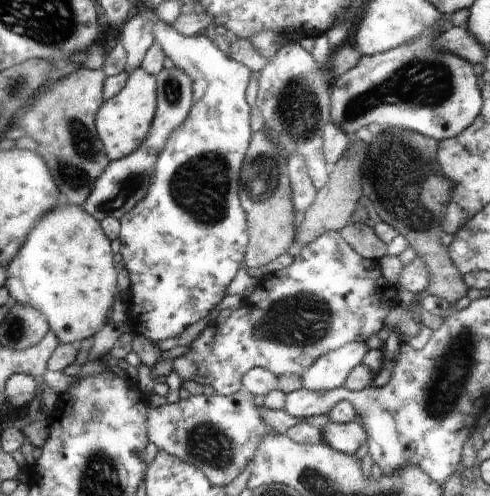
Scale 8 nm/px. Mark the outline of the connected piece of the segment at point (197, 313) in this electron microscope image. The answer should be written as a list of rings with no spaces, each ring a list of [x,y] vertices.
[[[160,17],[154,18],[152,34],[154,34],[154,40],[160,44],[167,61],[174,63],[176,68],[182,70],[190,78],[194,96],[192,108],[189,110],[186,120],[182,122],[182,126],[178,130],[174,130],[174,134],[168,136],[164,150],[158,154],[158,160],[154,164],[154,180],[151,180],[146,198],[142,202],[138,202],[132,210],[128,210],[122,218],[119,218],[120,234],[118,235],[118,240],[121,242],[119,253],[122,255],[124,266],[131,282],[128,299],[128,320],[135,335],[145,336],[154,344],[158,344],[162,340],[180,336],[190,324],[206,318],[208,312],[212,308],[216,308],[220,300],[226,296],[228,285],[232,282],[238,270],[240,270],[240,266],[242,266],[250,238],[246,212],[244,212],[240,202],[238,178],[240,178],[240,170],[242,164],[244,164],[244,158],[251,139],[250,115],[253,108],[246,102],[246,87],[248,82],[250,82],[252,71],[237,60],[230,60],[230,57],[226,56],[226,53],[222,52],[206,34],[191,37],[181,35],[175,31],[173,26],[164,24]]]

